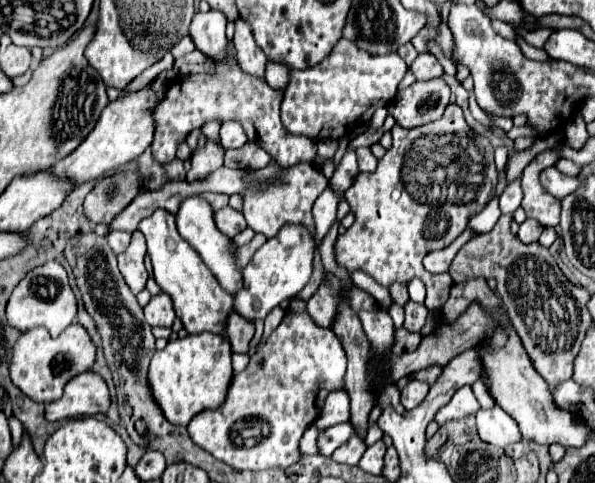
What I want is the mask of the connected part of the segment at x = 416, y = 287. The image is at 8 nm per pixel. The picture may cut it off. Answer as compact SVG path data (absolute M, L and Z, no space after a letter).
M410 280L408 284L408 294L410 294L410 300L414 300L414 302L424 302L424 298L426 298L426 288L424 288L424 284L422 284L422 280Z

